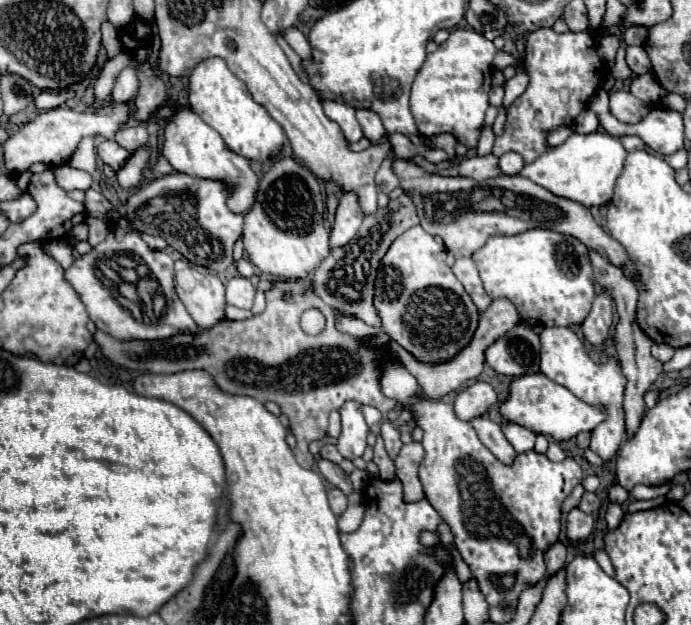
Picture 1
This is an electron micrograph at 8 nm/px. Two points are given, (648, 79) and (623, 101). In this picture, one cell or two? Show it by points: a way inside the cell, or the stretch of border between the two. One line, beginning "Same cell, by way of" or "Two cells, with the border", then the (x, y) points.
Two cells, with the border (627, 88), (629, 92), (632, 93), (632, 95), (634, 95), (634, 97), (641, 99), (642, 101), (644, 101), (644, 103), (649, 104), (650, 107)

